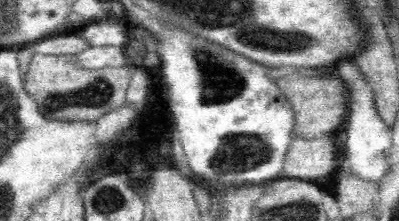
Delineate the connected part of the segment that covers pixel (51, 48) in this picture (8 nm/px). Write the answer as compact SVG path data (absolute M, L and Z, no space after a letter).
M73 33L64 36L56 34L31 45L26 45L23 52L19 50L19 60L20 64L25 64L25 50L27 50L27 54L31 54L29 58L33 58L35 53L55 56L75 55L79 52L85 52L89 47L89 43L85 39Z

